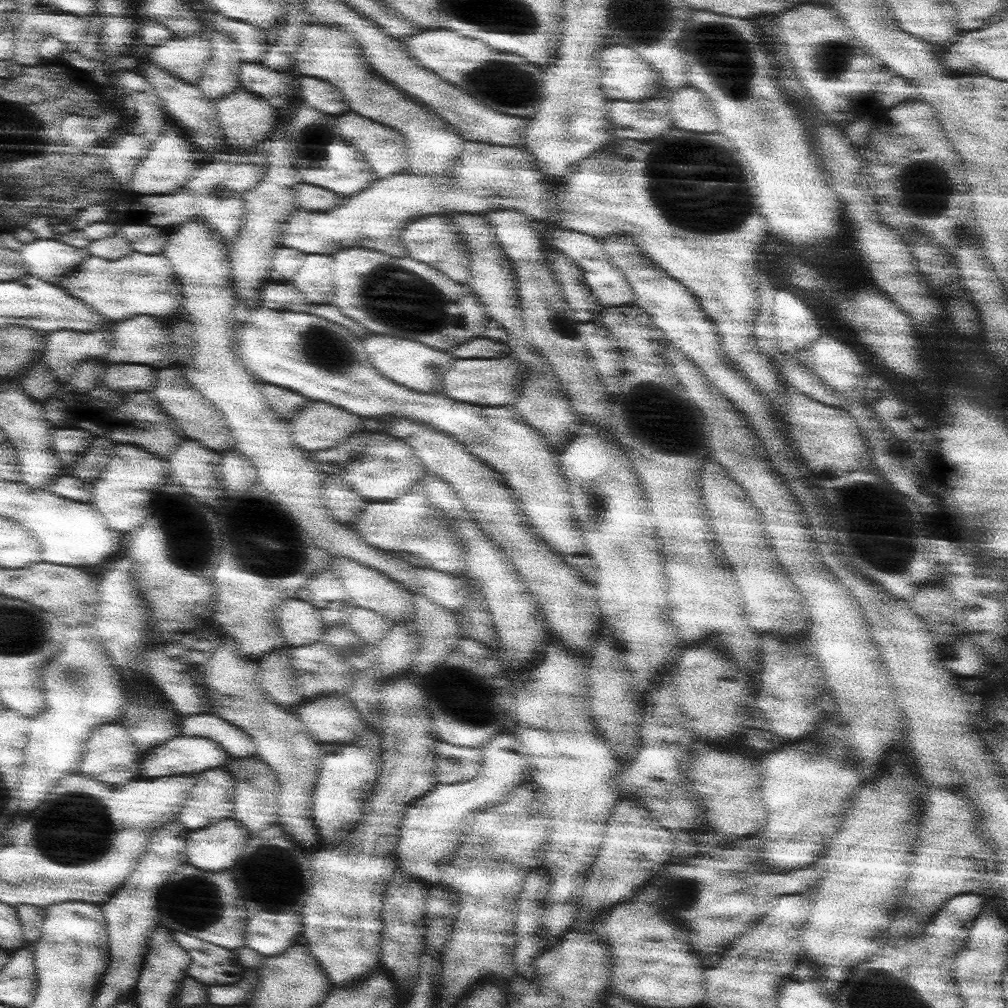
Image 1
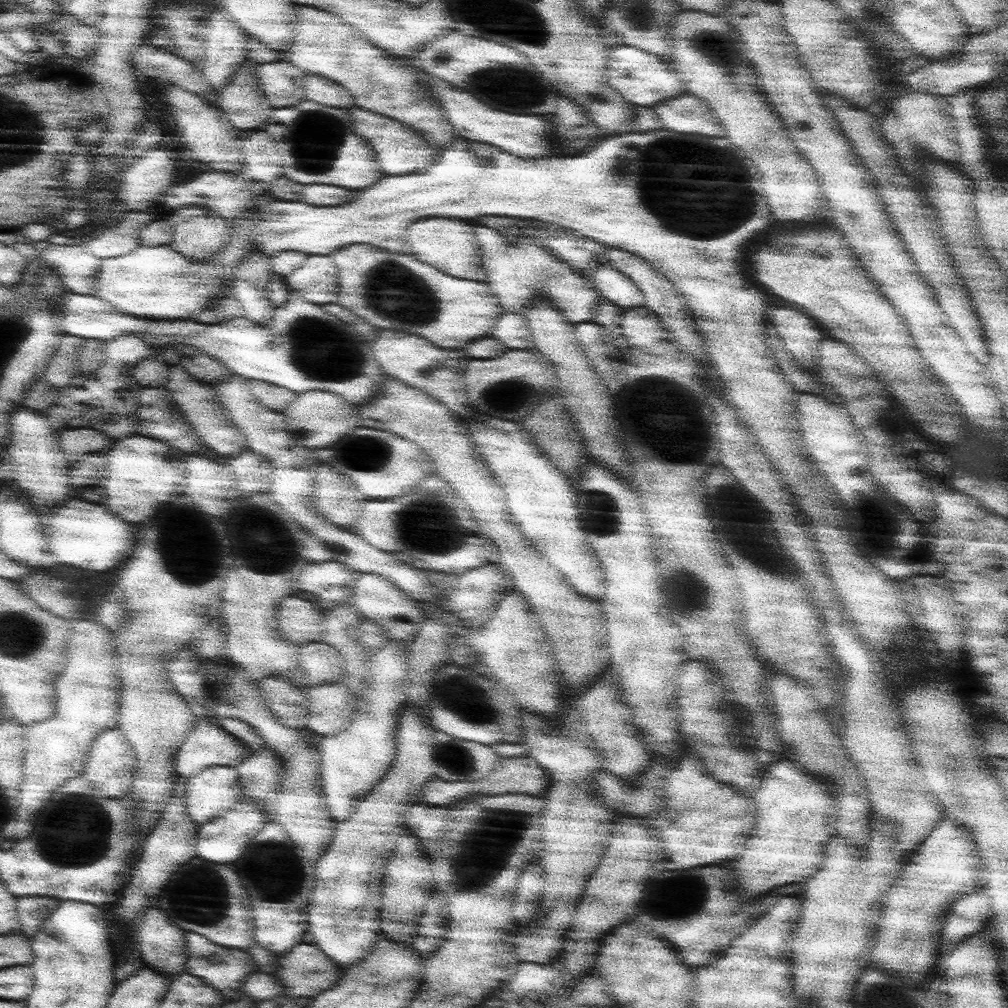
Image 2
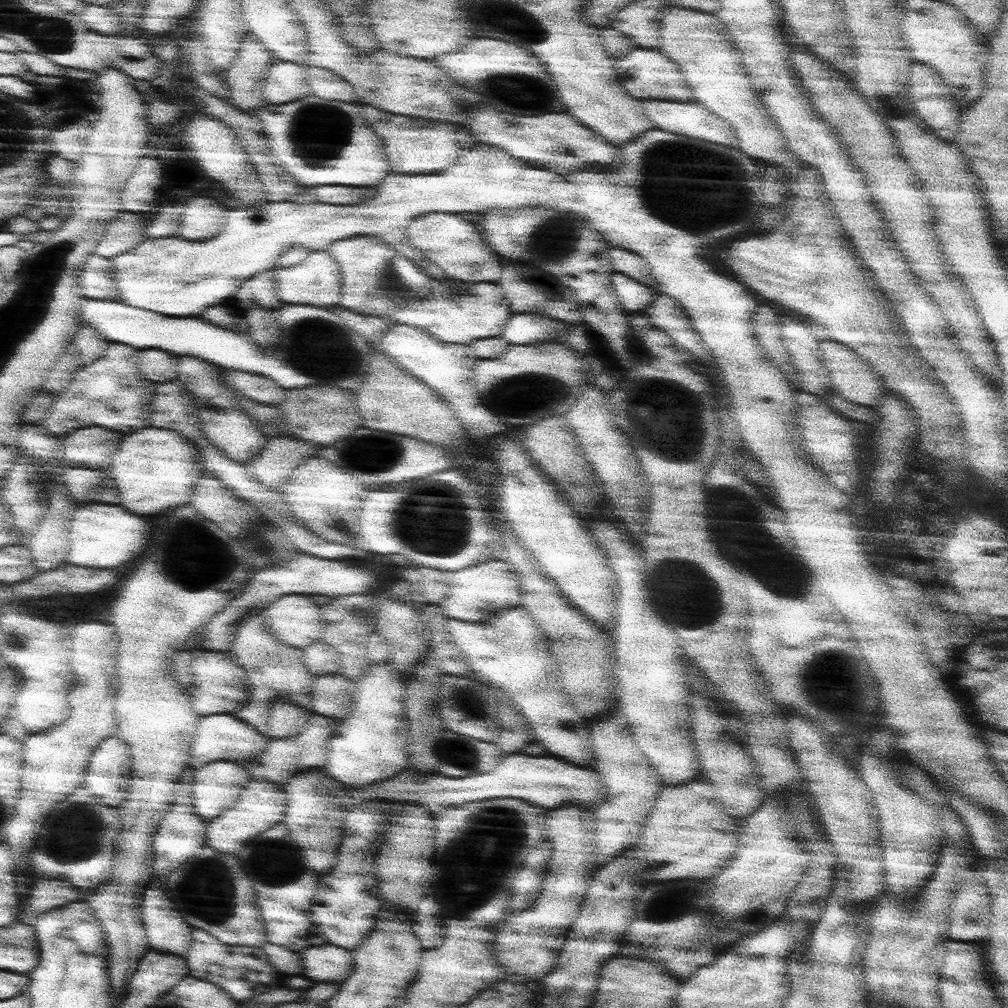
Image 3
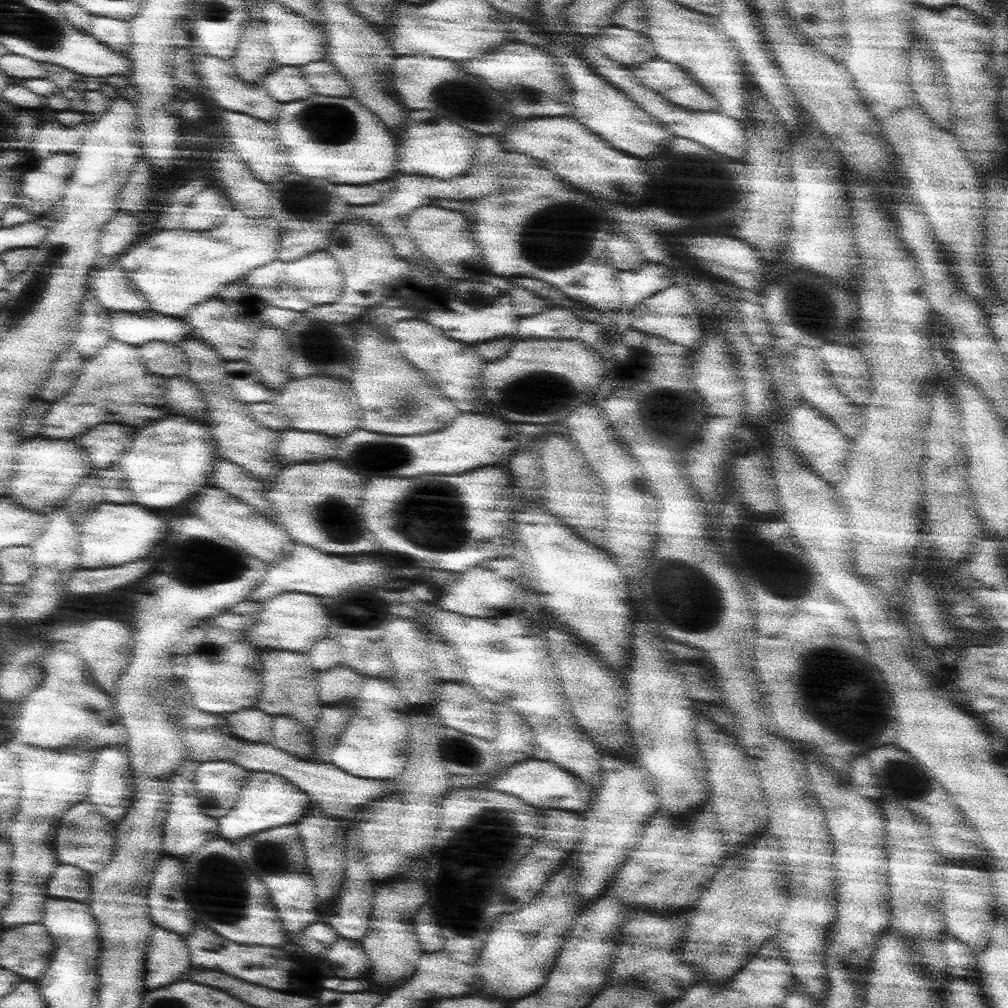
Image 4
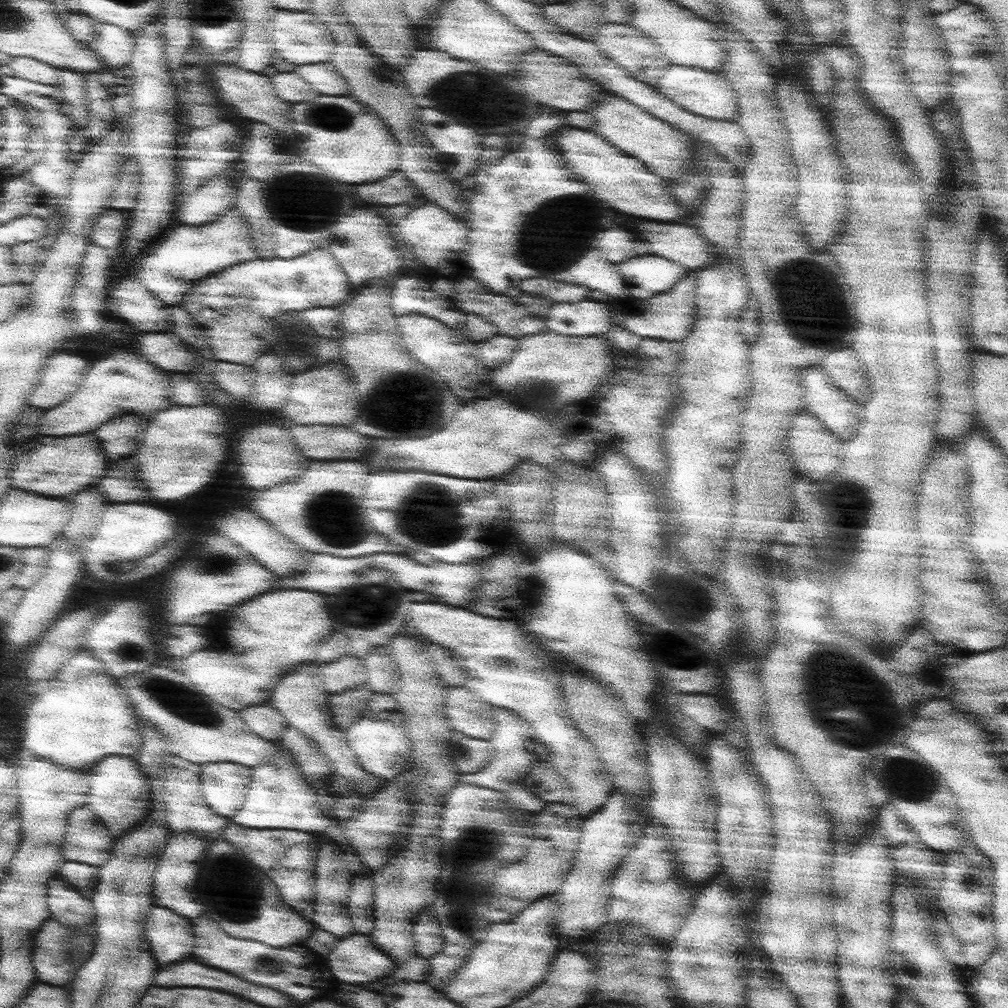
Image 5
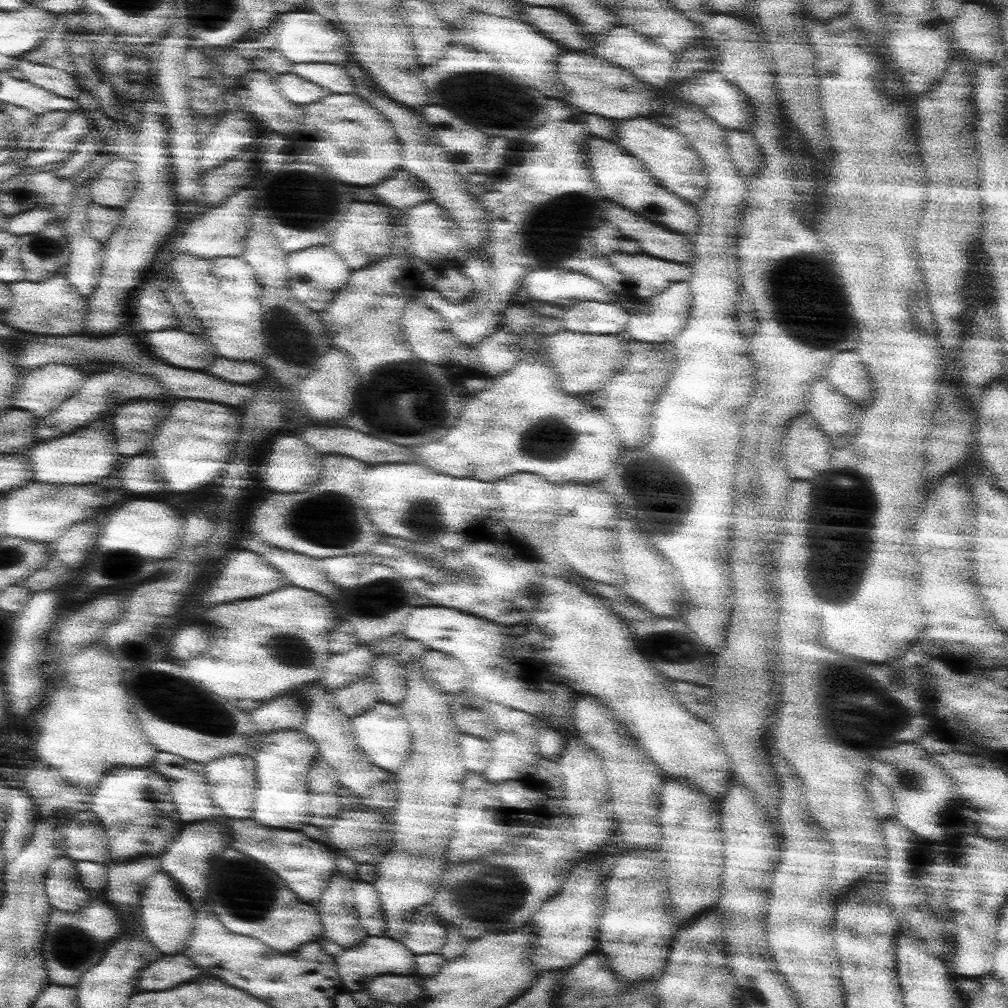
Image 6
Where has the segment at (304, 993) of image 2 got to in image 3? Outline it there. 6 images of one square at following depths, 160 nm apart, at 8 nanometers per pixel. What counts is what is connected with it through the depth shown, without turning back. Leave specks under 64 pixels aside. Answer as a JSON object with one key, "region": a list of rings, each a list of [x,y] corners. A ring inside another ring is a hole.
{"region":[[[332,944],[310,946],[310,950],[300,952],[304,970],[301,976],[315,983],[346,982],[354,969],[352,950]]]}

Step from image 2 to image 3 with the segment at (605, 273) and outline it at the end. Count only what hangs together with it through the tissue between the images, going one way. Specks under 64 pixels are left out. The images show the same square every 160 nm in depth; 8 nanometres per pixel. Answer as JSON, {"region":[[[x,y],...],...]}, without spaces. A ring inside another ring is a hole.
{"region":[[[614,272],[612,284],[626,310],[641,313],[655,299],[655,292],[644,283],[638,282],[624,273]]]}

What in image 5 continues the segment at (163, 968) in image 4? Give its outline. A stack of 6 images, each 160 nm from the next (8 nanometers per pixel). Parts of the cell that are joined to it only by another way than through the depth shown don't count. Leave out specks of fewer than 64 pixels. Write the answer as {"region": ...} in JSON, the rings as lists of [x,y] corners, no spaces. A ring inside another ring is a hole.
{"region":[[[157,905],[150,912],[144,927],[159,968],[186,960],[196,944],[192,920]]]}

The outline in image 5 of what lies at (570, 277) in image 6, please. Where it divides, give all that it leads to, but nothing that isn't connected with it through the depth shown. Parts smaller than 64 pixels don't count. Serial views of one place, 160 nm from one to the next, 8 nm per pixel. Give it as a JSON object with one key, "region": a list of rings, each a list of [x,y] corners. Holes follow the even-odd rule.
{"region":[[[525,278],[517,284],[522,293],[540,295],[553,300],[555,303],[580,302],[588,299],[586,298],[588,294],[593,294],[585,286],[549,278]]]}

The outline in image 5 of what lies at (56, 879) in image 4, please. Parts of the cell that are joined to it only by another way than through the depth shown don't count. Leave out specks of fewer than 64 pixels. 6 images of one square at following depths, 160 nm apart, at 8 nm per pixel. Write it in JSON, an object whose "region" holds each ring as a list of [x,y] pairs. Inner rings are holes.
{"region":[[[67,861],[65,866],[62,866],[59,879],[74,886],[75,892],[91,900],[95,896],[94,888],[98,886],[98,876],[98,866]]]}

